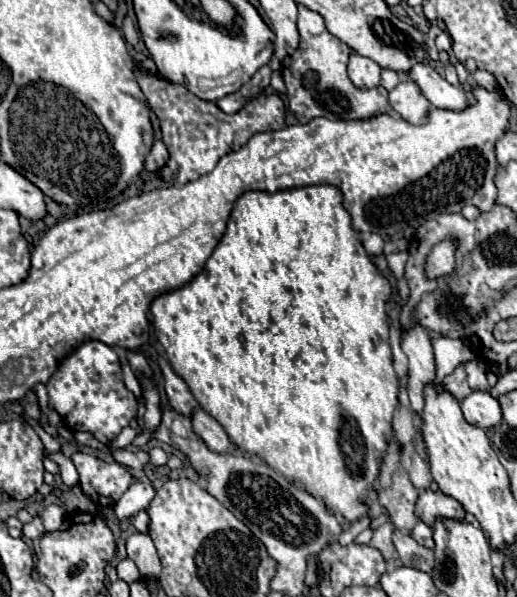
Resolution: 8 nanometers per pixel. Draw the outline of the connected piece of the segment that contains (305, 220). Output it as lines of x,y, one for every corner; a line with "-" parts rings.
307,185
293,187
275,193
245,191
231,211
227,229
217,243
215,251
207,259
205,267
183,287
157,295
151,301
153,329
159,343
165,347
167,361
175,373
189,385
199,407
217,419
227,431
229,439
243,451
255,453
267,461
269,467
283,473
287,479
297,479
317,499
323,499
333,513
343,515
347,521
357,521
367,513
367,497
371,495
371,483
379,475
381,459
387,451
385,435
391,433
391,419
397,407
397,375
393,369
393,357
389,347
389,327
385,305
391,297
391,283
375,267
367,255
359,233
351,225
351,217
343,207
343,193
335,185

